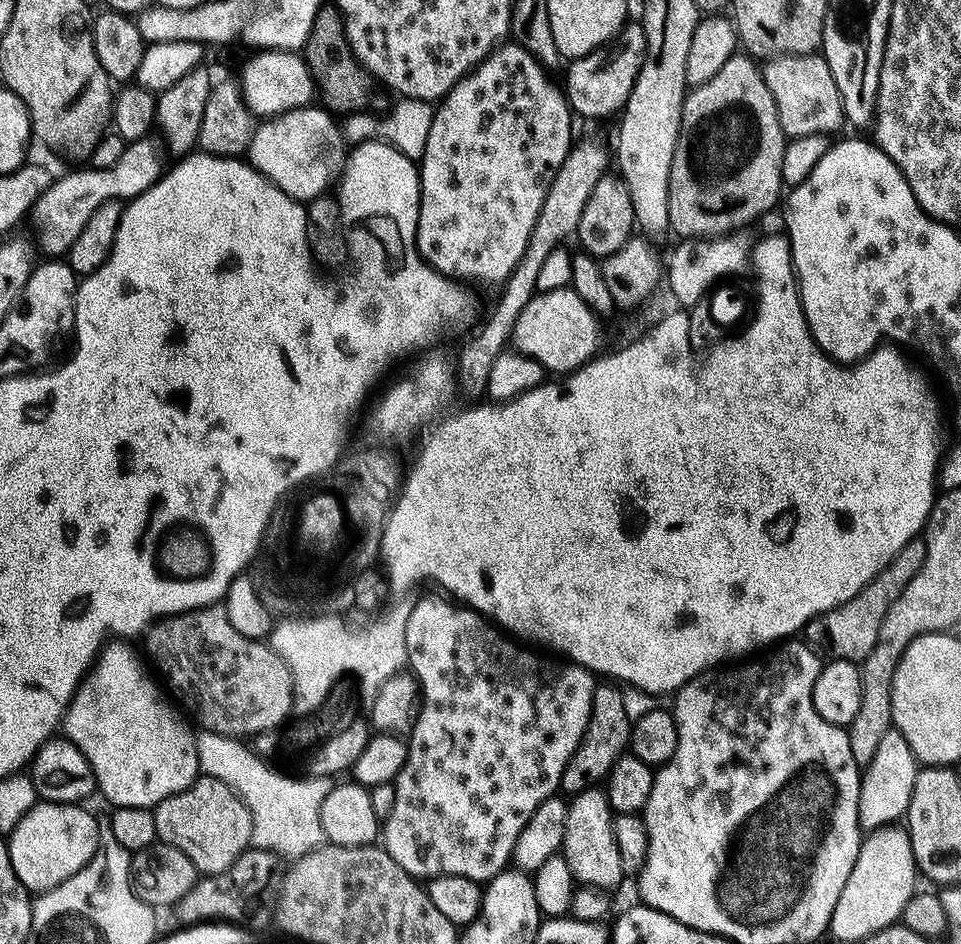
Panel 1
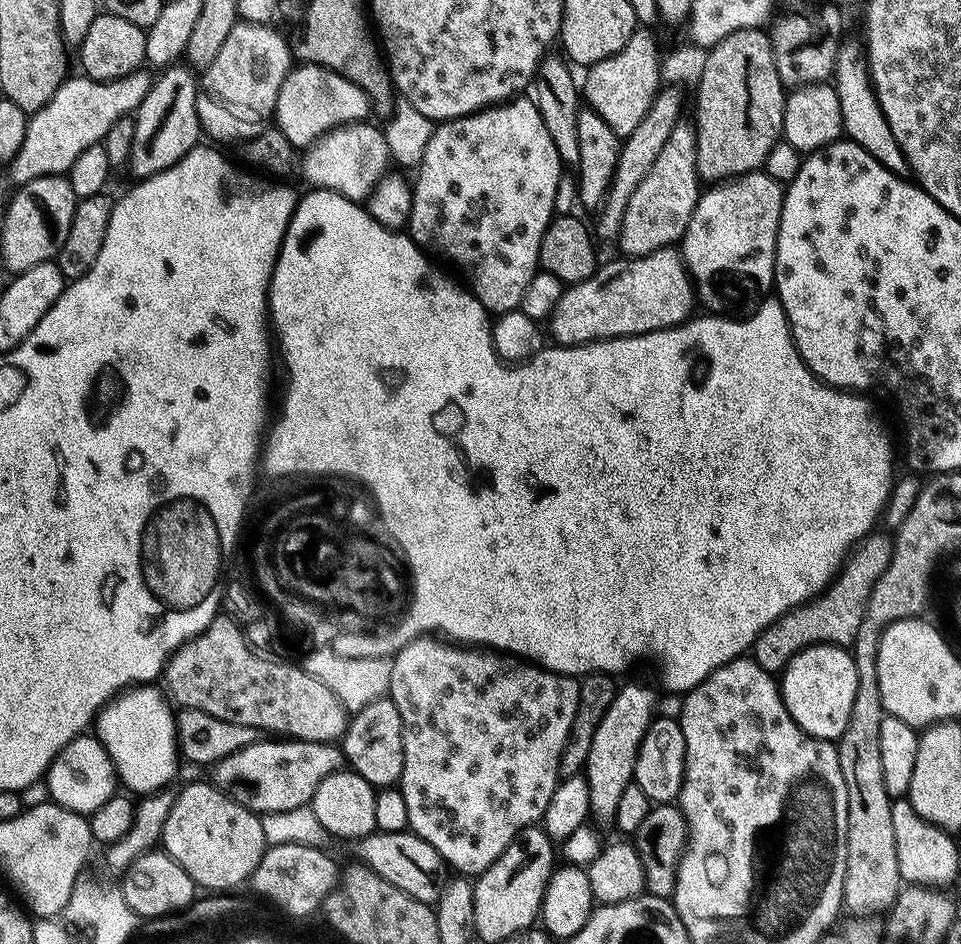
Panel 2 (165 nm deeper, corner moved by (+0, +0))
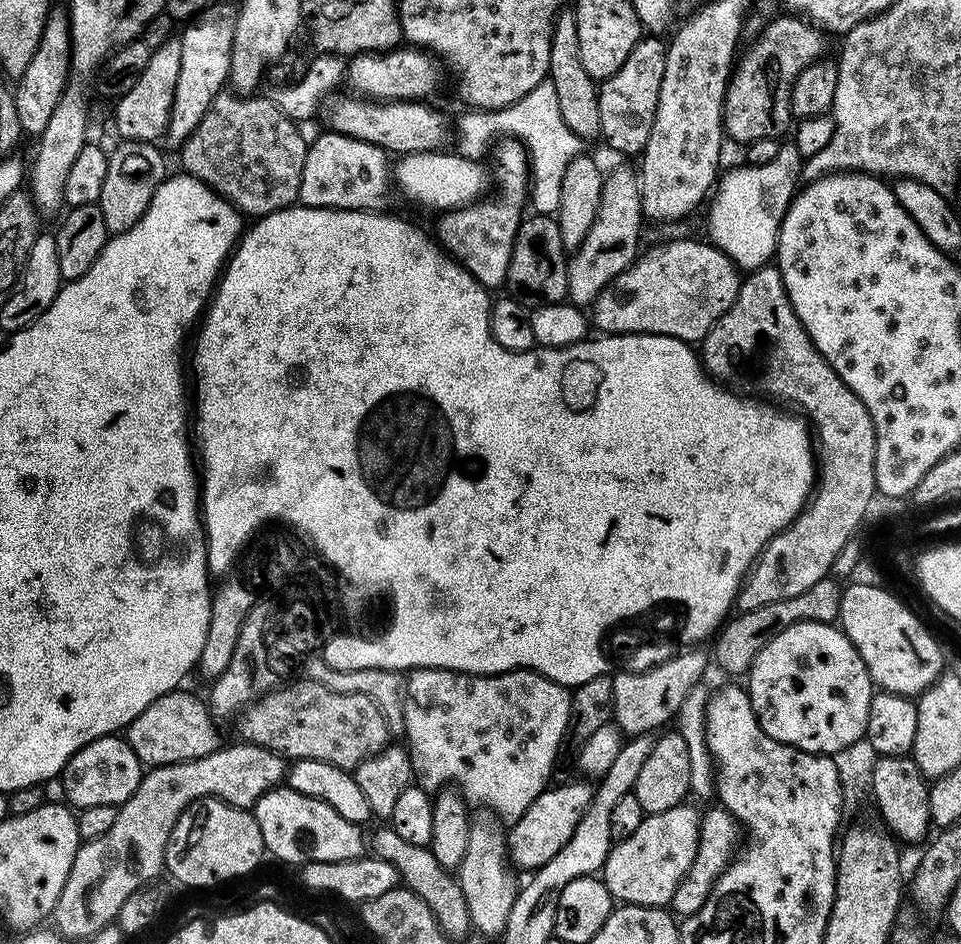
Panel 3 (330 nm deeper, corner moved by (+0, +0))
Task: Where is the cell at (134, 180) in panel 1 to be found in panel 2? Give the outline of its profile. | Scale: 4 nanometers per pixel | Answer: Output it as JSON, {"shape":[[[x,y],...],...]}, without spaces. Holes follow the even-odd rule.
{"shape":[[[180,66],[165,67],[164,76],[152,80],[152,89],[134,113],[136,130],[132,140],[132,154],[126,164],[132,167],[136,178],[147,178],[174,166],[190,149],[201,143],[202,131],[196,113],[198,80],[187,67],[176,67]]]}

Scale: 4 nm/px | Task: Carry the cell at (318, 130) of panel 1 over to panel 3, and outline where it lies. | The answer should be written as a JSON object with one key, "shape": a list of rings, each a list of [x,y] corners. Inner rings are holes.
{"shape":[[[437,150],[435,152],[405,153],[394,164],[394,182],[397,191],[400,191],[412,202],[420,206],[430,206],[437,212],[451,211],[460,207],[468,207],[469,204],[477,203],[484,195],[484,190],[489,189],[490,174],[483,167],[481,161],[460,157],[458,153],[450,150]]]}

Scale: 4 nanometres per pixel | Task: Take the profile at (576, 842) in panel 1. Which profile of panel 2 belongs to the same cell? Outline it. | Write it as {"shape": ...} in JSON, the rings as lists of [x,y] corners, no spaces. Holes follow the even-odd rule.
{"shape":[[[621,683],[616,690],[616,697],[610,702],[598,730],[587,741],[590,754],[584,762],[583,775],[589,784],[589,810],[593,817],[602,823],[611,825],[616,819],[618,801],[622,799],[622,790],[633,783],[634,762],[638,758],[638,746],[657,715],[656,696],[640,684]]]}

